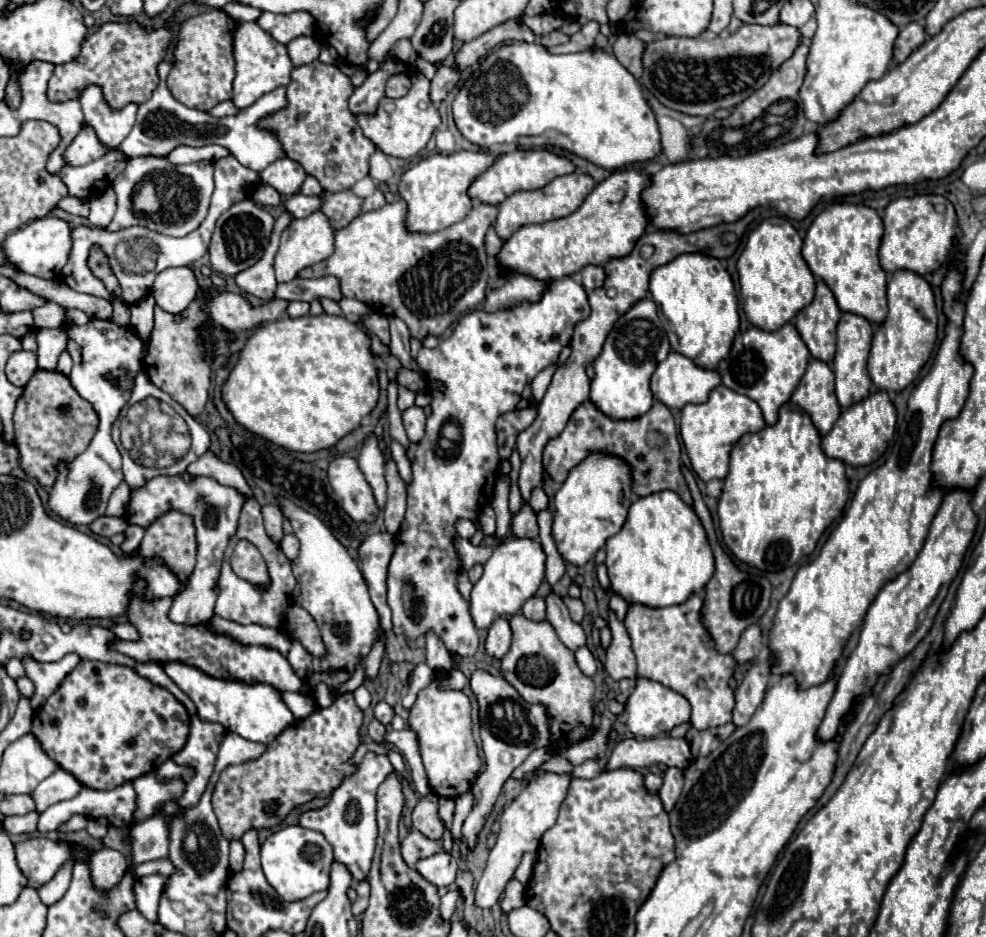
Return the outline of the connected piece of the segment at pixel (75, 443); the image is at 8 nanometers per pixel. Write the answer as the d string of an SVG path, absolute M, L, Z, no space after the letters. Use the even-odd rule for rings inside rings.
M38 370L26 384L14 412L14 442L20 452L22 470L36 478L40 486L50 490L56 482L58 466L62 462L70 464L88 448L96 432L96 424L96 412L76 394L64 374Z

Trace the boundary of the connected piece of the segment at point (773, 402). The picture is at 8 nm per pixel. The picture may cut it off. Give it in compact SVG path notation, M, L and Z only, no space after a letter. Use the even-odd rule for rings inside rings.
M784 324L780 330L774 332L766 332L752 326L742 334L742 350L734 358L724 360L718 366L718 370L722 374L722 382L728 388L758 402L764 420L770 426L778 418L778 408L790 400L794 388L798 386L808 366L808 360L810 360L810 352L802 342L794 324Z

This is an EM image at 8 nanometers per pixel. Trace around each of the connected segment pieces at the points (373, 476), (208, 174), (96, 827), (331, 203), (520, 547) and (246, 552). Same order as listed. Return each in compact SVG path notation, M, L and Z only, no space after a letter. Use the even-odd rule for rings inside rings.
M374 436L366 438L366 442L360 450L360 456L358 456L358 466L360 466L362 474L366 476L368 484L372 486L372 490L374 490L376 504L380 508L384 508L384 502L386 502L386 478L384 478L386 458L380 452L378 442L376 442Z
M128 158L128 166L122 174L118 174L112 180L112 190L118 196L118 210L114 214L114 220L108 224L110 232L122 230L122 228L130 228L130 226L144 226L148 230L166 234L166 236L174 236L174 238L182 238L186 234L190 234L192 230L196 230L196 226L200 226L200 222L204 222L206 214L208 214L208 206L210 206L210 196L214 190L214 182L212 182L212 162L194 162L194 164L172 164L168 158ZM144 178L152 178L156 192L162 200L162 208L156 214L146 214L146 212L138 212L132 208L132 192L134 186L138 182L142 182Z
M98 818L98 820L88 820L88 826L86 826L88 834L96 840L102 840L106 836L106 830L108 830L108 822L104 818Z
M342 190L342 192L322 192L322 212L330 218L336 230L344 228L350 224L362 208L362 198L358 198L352 190Z
M508 538L498 544L484 564L482 578L470 594L470 614L476 628L488 628L498 616L514 616L522 604L536 594L546 578L546 554L542 544L532 538Z
M240 540L234 548L234 556L232 556L232 570L252 582L252 584L260 584L266 586L268 584L268 570L262 554L256 550L256 546L252 546L246 540Z

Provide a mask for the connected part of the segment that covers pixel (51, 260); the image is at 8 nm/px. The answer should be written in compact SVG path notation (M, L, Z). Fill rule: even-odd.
M44 216L28 226L12 232L2 244L8 262L12 262L18 270L38 276L38 278L54 278L62 272L68 262L68 254L72 250L72 226L68 220L58 216Z

